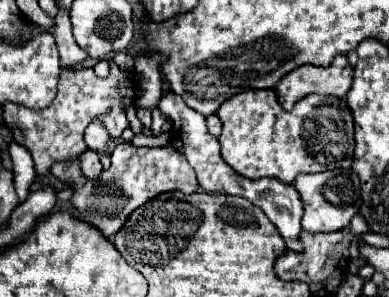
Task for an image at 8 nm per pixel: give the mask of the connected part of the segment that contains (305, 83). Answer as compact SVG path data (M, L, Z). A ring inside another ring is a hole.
M337 55L327 69L315 65L301 65L293 69L285 75L285 81L277 85L277 99L285 109L293 109L293 105L309 93L345 97L351 83L353 67L349 65L347 55Z

